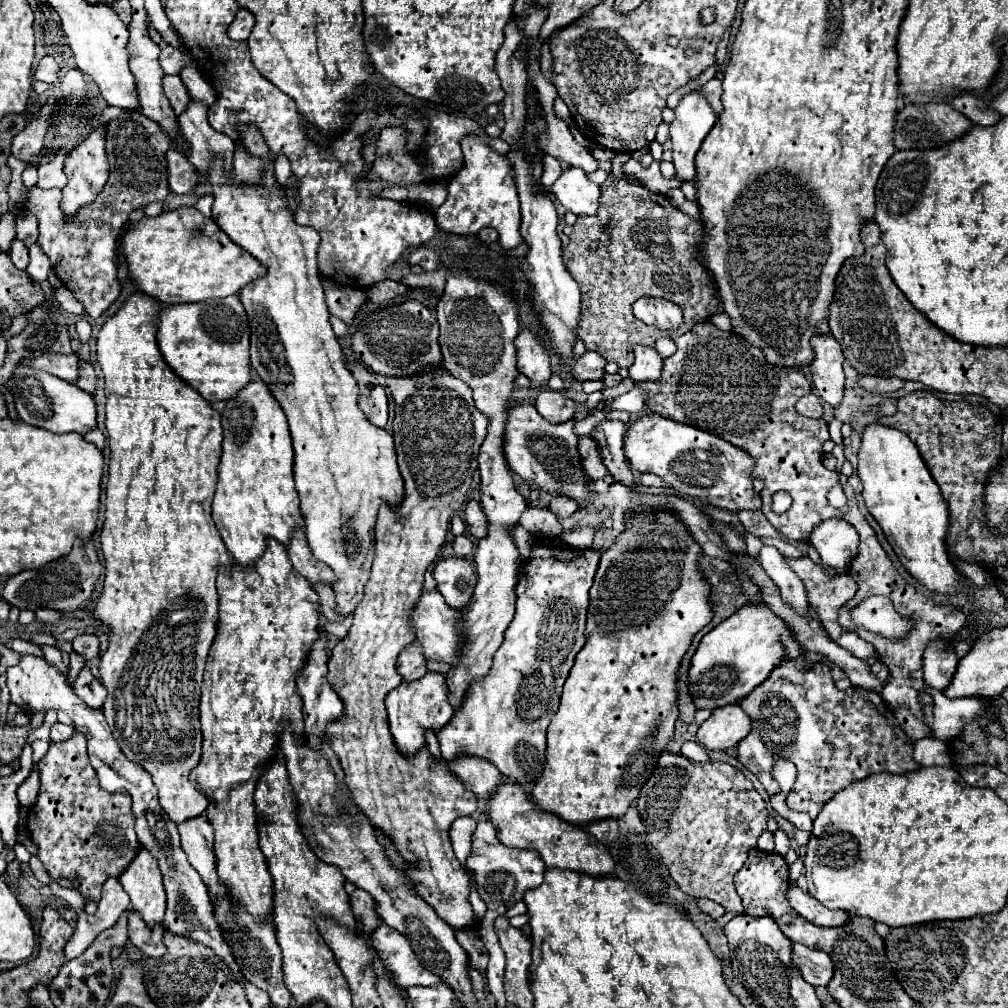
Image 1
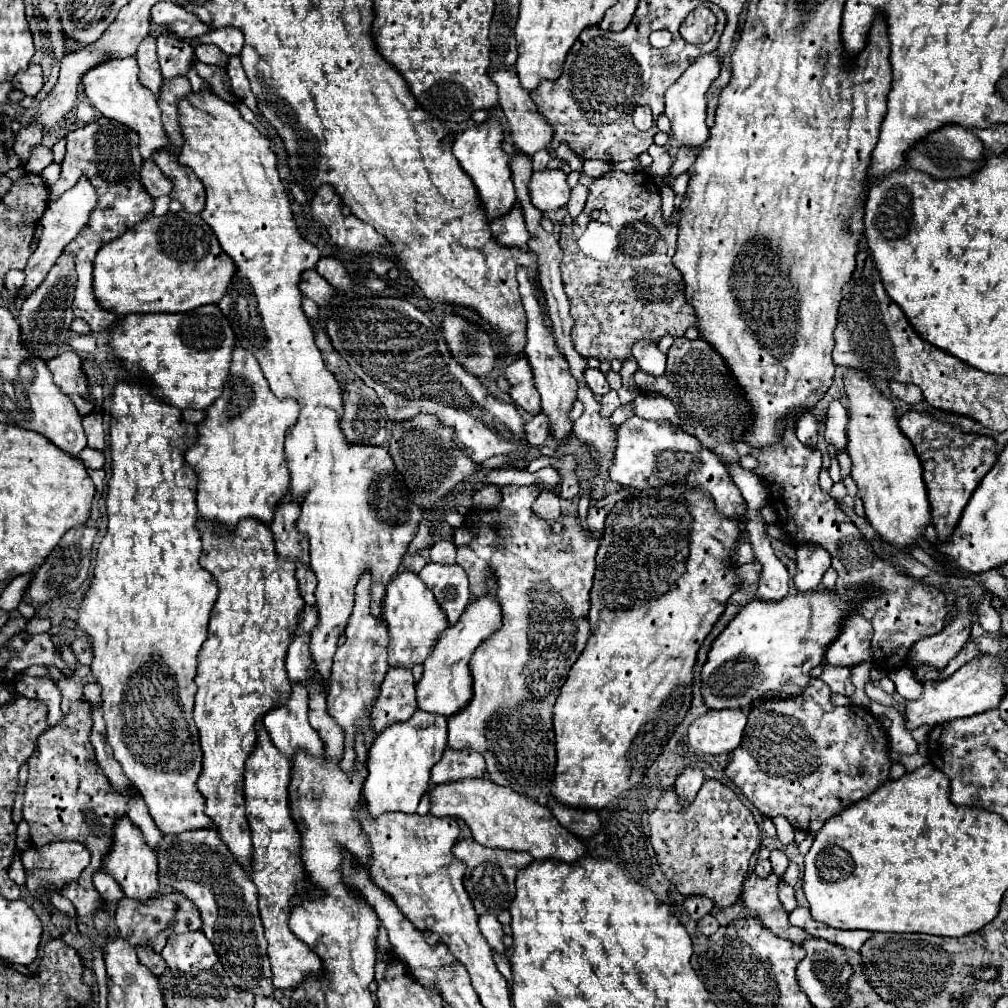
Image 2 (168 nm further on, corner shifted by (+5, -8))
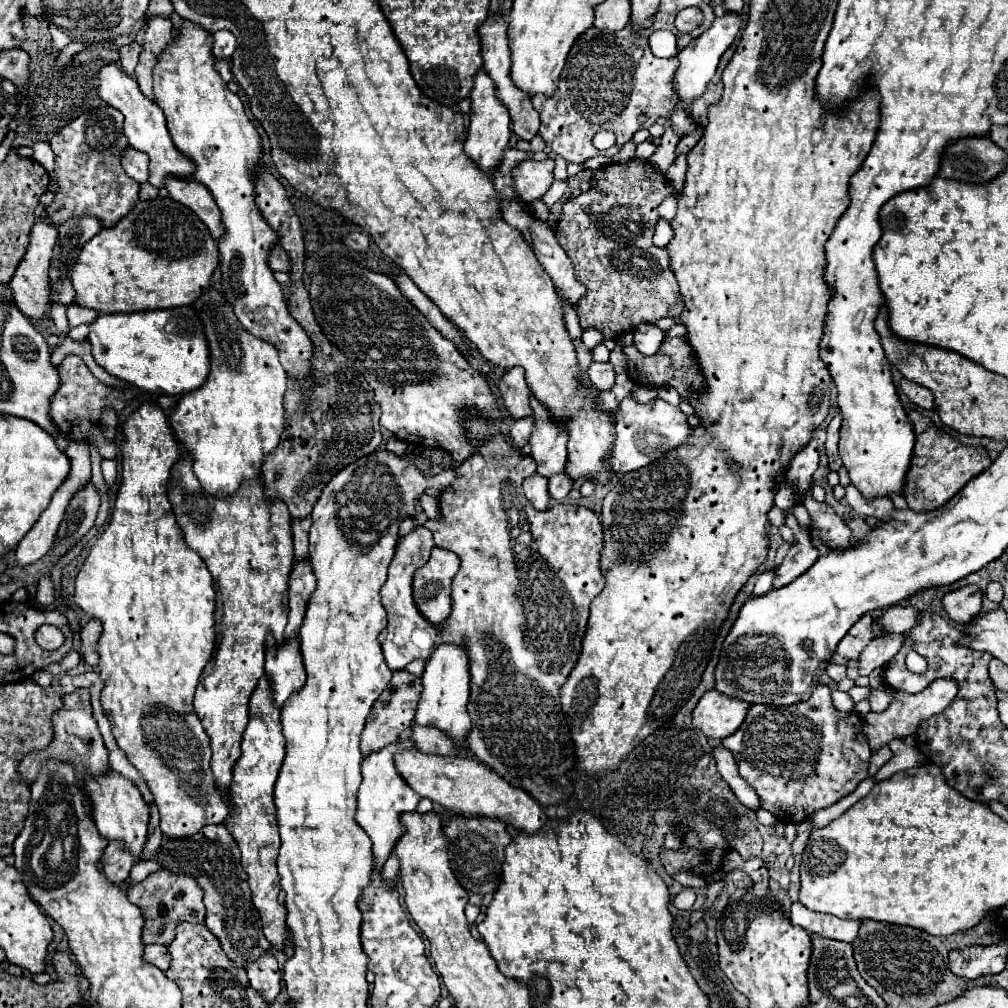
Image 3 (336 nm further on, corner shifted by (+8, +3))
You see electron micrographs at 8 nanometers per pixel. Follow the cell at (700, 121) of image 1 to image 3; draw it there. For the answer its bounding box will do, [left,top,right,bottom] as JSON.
[674,13,742,103]

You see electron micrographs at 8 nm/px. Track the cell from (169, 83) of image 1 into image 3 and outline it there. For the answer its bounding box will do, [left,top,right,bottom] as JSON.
[120,43,142,75]

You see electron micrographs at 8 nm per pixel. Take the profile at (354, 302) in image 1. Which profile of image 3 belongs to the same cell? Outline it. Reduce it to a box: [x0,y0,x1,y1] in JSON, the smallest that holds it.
[270,247,290,273]

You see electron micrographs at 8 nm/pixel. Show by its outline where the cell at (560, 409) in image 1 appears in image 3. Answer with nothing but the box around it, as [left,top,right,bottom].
[510,415,534,449]

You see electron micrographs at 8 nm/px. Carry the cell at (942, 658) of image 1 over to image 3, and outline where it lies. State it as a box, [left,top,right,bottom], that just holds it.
[942,585,982,623]

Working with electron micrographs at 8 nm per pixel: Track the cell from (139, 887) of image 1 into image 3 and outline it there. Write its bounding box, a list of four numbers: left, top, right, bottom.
[88,771,148,861]

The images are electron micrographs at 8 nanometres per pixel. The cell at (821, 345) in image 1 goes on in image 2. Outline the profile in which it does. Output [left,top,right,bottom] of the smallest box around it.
[823,400,847,458]

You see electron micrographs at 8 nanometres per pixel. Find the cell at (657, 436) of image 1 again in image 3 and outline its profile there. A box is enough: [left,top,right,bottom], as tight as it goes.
[610,397,690,473]

